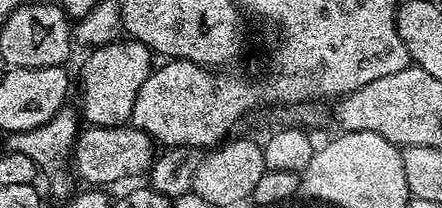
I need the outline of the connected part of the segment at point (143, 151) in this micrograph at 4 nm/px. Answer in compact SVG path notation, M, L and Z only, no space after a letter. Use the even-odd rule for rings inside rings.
M130 123L113 127L93 125L84 128L75 138L73 173L78 180L80 177L84 181L84 186L108 187L107 185L115 185L118 181L127 181L130 177L139 177L142 173L144 176L156 158L156 142L151 140L148 133L136 129L134 125Z

